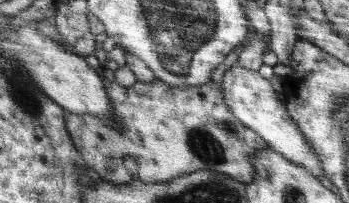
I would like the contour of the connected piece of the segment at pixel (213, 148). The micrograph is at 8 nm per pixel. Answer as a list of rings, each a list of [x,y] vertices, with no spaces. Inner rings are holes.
[[[156,80],[153,83],[139,83],[134,86],[123,87],[116,83],[106,85],[110,98],[114,104],[114,116],[123,126],[107,126],[101,119],[89,114],[69,114],[69,127],[73,132],[74,142],[80,152],[86,156],[88,167],[93,172],[111,184],[126,185],[131,181],[142,183],[164,183],[177,177],[200,170],[229,175],[241,182],[250,184],[257,177],[254,167],[254,155],[270,147],[265,140],[241,123],[230,110],[225,98],[225,92],[219,84],[208,83],[199,87],[168,87],[166,83]],[[107,160],[111,160],[115,167],[108,167]]]

